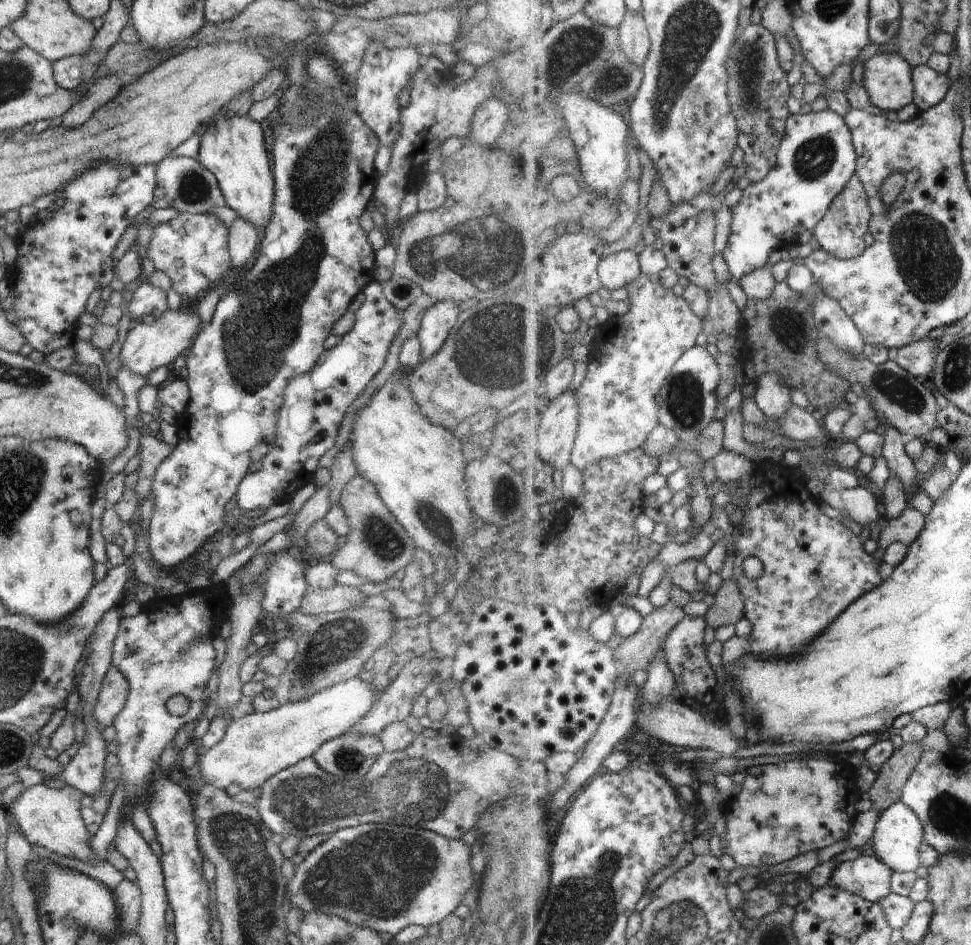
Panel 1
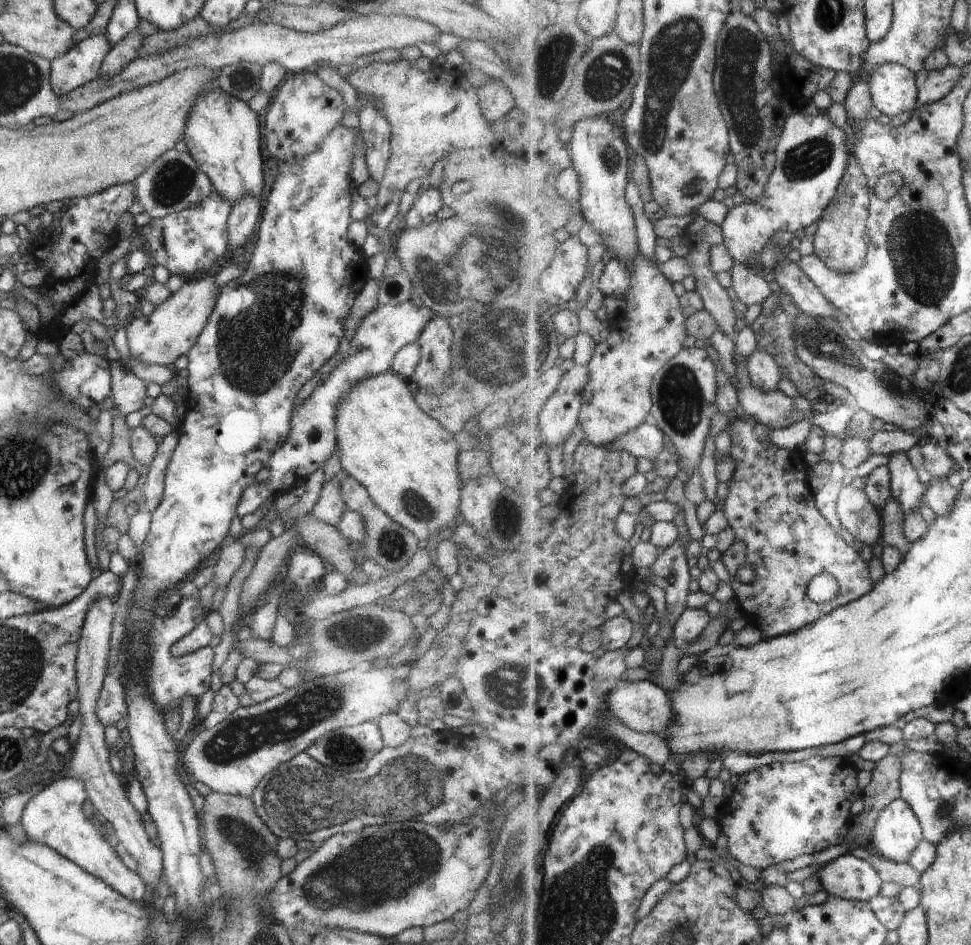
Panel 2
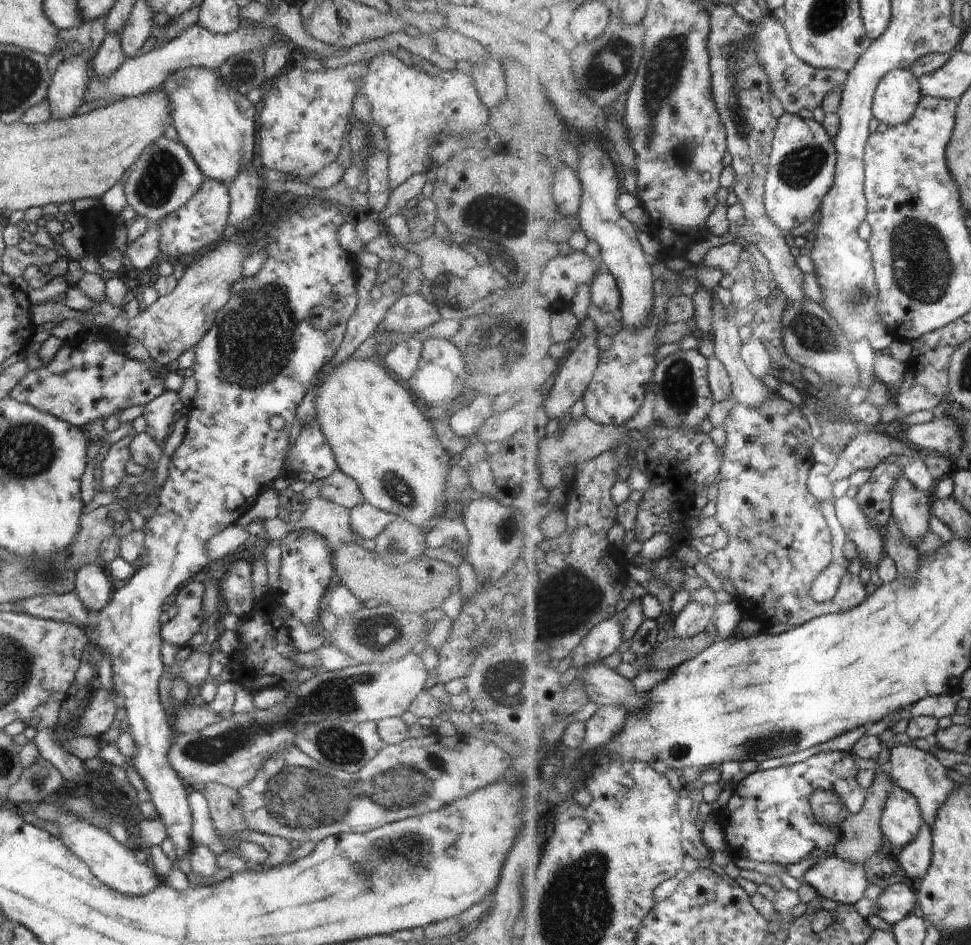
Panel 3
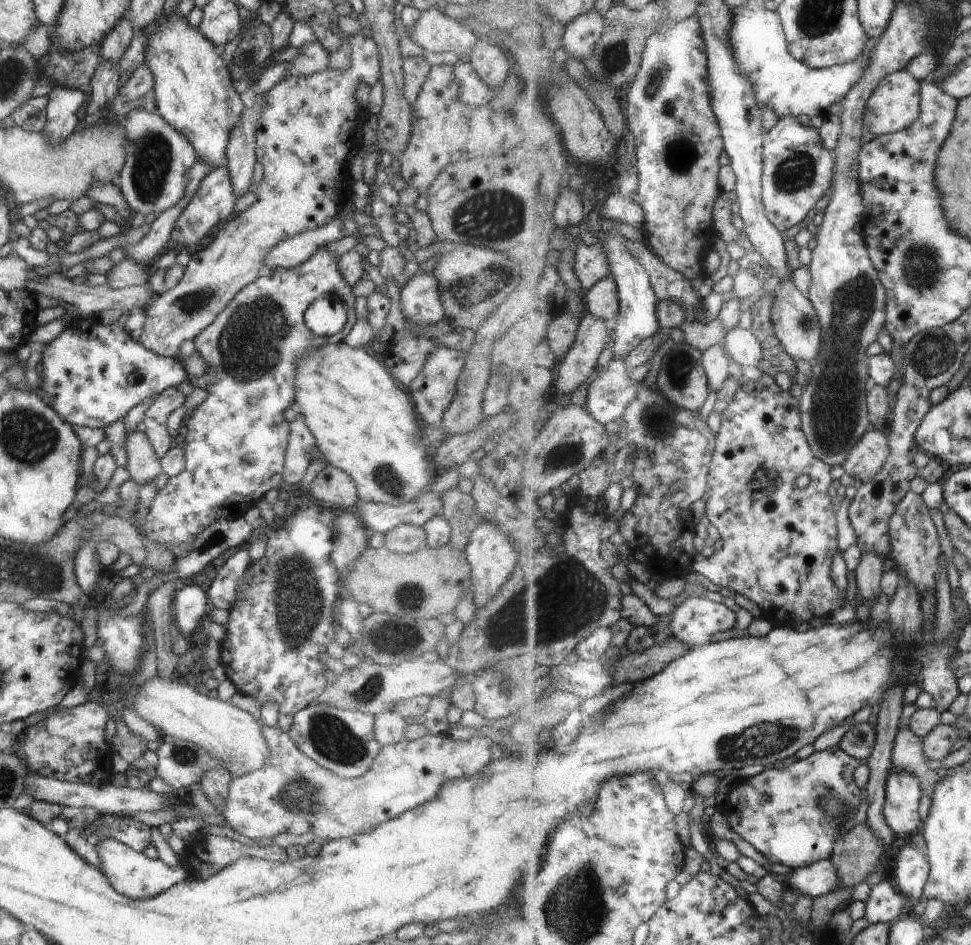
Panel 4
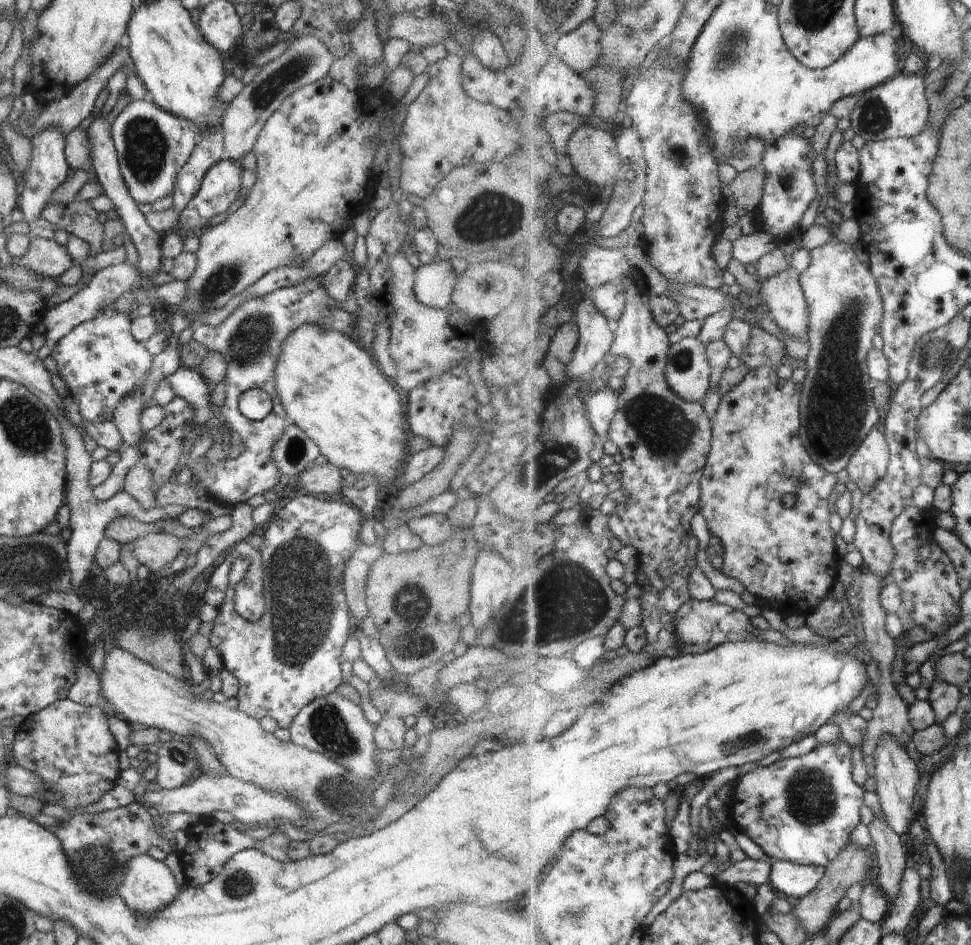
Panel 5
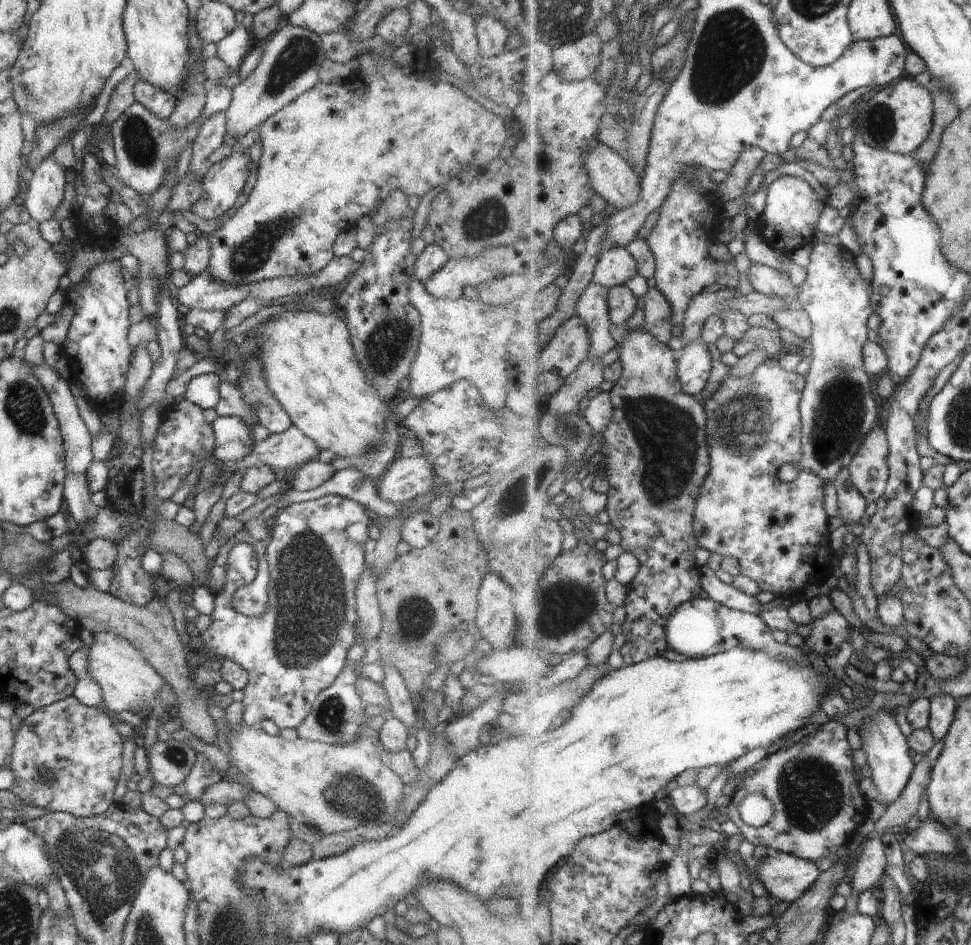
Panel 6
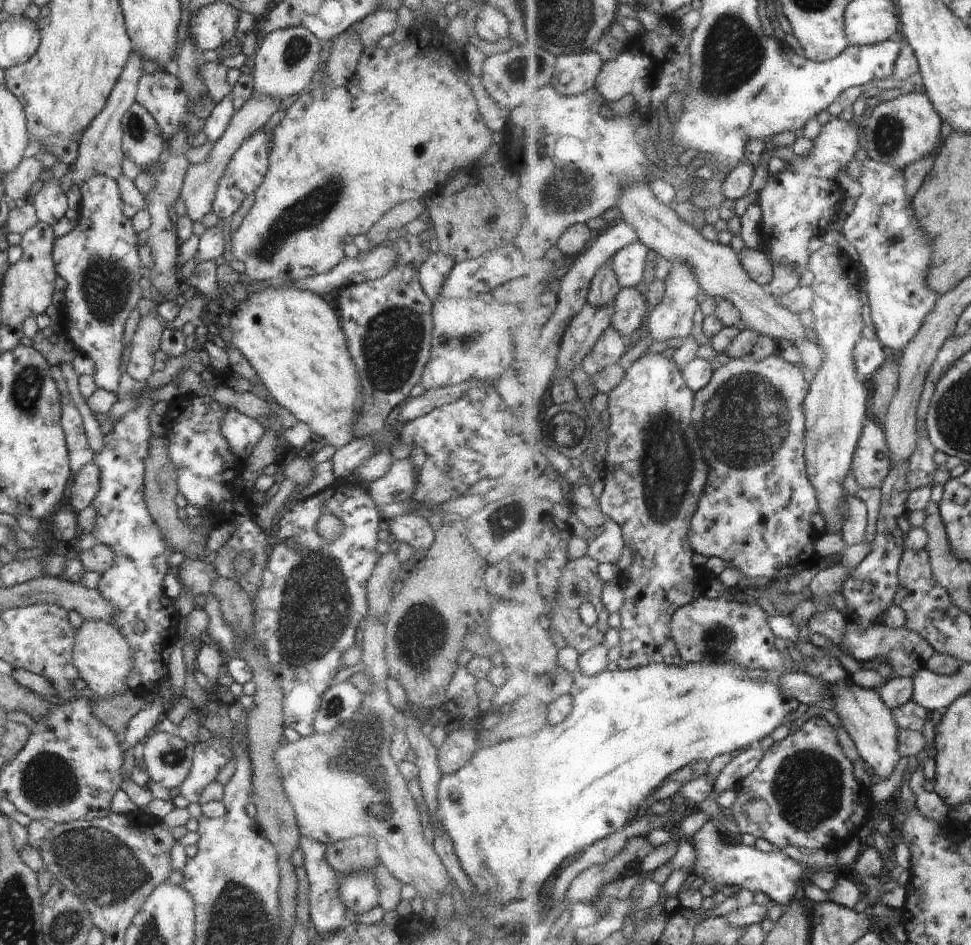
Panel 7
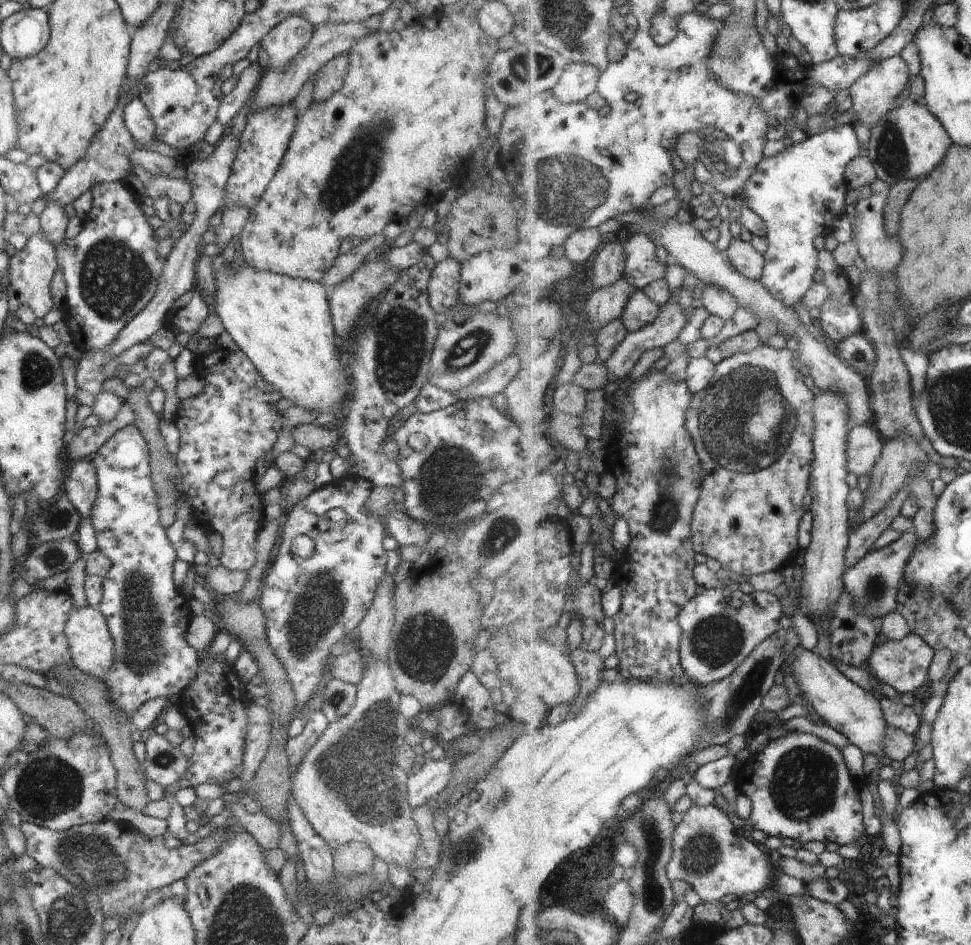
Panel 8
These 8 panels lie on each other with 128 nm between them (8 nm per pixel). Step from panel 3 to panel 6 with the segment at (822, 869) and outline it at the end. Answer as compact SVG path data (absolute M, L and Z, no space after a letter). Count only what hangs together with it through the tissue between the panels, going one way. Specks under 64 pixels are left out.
M773 852L765 863L759 864L759 877L771 897L790 904L810 891L822 873L816 861L785 852Z

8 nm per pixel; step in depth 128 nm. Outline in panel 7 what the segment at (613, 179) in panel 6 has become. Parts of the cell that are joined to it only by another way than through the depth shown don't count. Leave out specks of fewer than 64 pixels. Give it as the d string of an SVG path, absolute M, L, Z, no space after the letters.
M635 184L635 186L631 187L627 191L627 194L623 196L623 199L617 207L622 213L622 220L626 221L627 224L631 224L636 229L640 240L644 242L644 244L647 244L652 250L664 256L666 259L669 259L671 262L686 263L696 273L708 297L720 296L722 299L731 300L741 312L743 327L757 330L762 335L770 335L778 340L780 340L780 338L791 340L801 353L802 364L815 376L818 376L827 359L826 349L820 345L814 332L811 331L809 327L806 327L800 313L794 312L784 303L781 303L779 298L772 294L768 285L764 286L764 284L752 278L751 274L743 265L741 254L732 245L723 245L722 243L714 243L708 240L698 228L694 228L692 224L683 220L678 212L674 211L665 202L662 202L654 194L653 188L650 185L640 186L640 184Z

